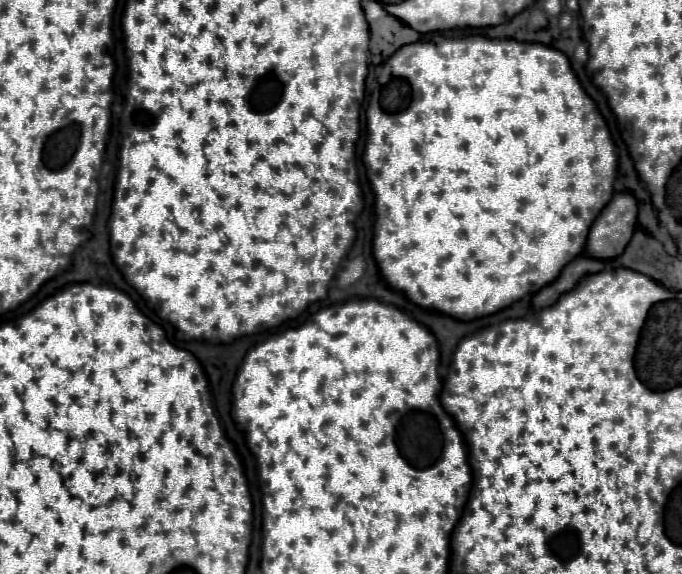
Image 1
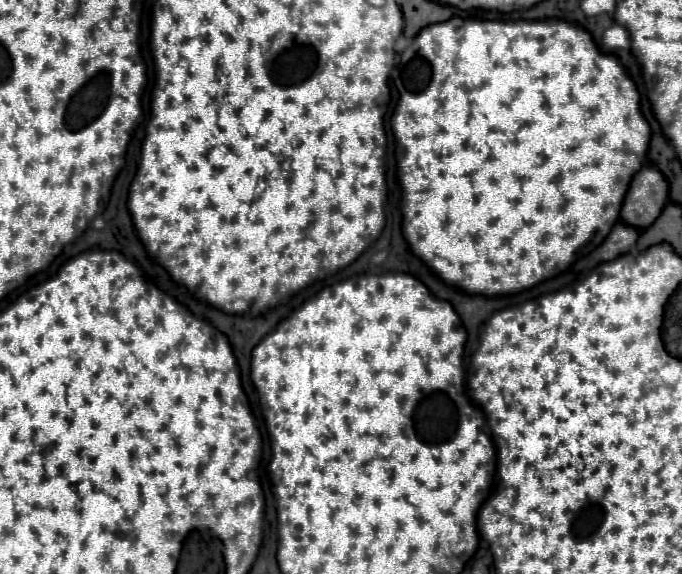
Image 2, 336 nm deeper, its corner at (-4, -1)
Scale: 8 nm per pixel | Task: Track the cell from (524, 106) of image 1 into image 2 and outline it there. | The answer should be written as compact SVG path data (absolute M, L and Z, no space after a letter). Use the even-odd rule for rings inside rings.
M456 15L448 21L424 27L414 39L414 57L404 65L398 87L400 99L390 99L384 113L386 127L386 165L402 167L402 187L406 187L406 239L414 243L414 251L426 259L426 263L446 281L466 289L468 293L502 295L516 293L536 283L550 279L568 269L580 247L588 241L600 245L614 227L624 193L628 191L632 175L642 167L648 143L650 125L640 111L640 93L636 83L626 75L614 53L602 53L592 35L574 23L550 19L550 21L478 21L466 19L456 31Z

